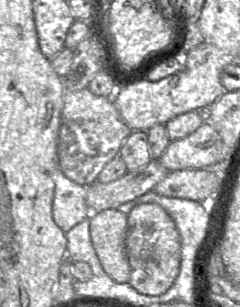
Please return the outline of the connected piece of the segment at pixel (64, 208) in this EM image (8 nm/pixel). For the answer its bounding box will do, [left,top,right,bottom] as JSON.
[53,170,91,233]

